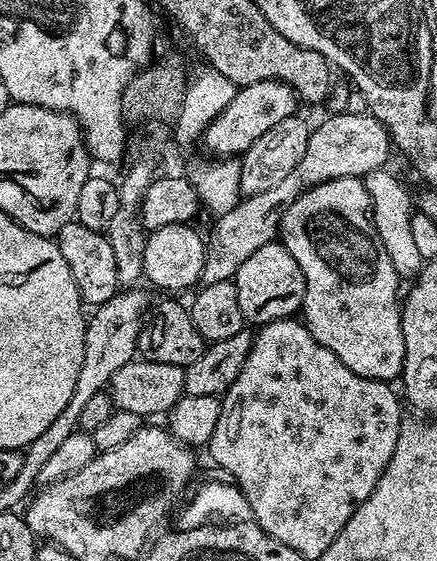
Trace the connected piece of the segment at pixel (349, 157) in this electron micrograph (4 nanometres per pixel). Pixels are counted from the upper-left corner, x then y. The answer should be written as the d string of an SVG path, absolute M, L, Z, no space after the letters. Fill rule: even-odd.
M341 112L338 116L329 116L318 128L309 133L307 150L303 150L303 158L299 158L299 166L278 182L265 190L263 194L247 196L237 201L237 205L216 217L212 222L213 229L205 240L205 265L201 271L201 284L232 280L237 275L239 266L255 254L263 246L274 243L278 239L281 218L285 209L299 198L305 189L314 184L322 184L328 180L338 180L348 176L363 178L368 172L374 172L388 165L391 141L389 129L384 128L371 114L361 112Z

